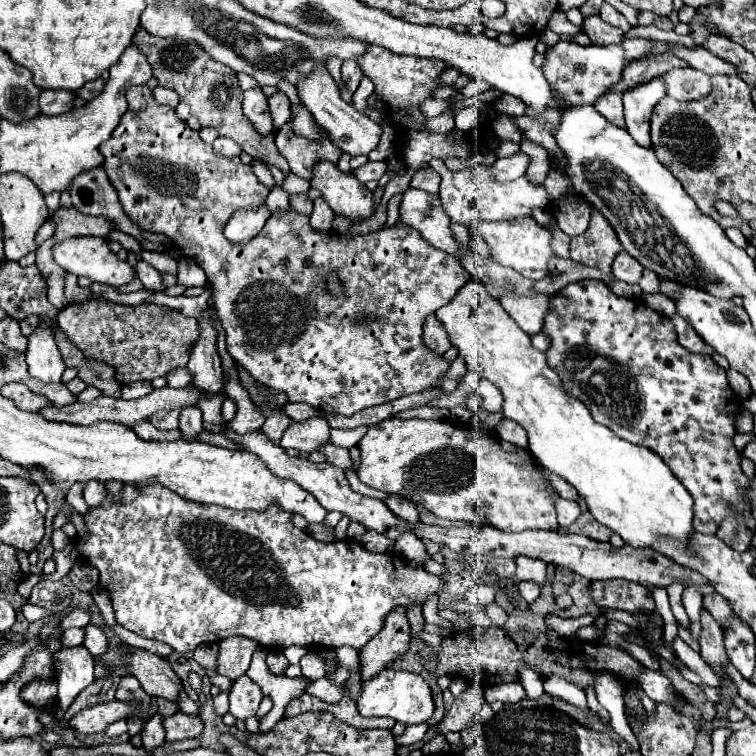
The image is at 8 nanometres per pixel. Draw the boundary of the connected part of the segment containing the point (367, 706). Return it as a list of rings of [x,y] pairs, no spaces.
[[[383,669],[375,677],[361,681],[361,695],[357,699],[357,709],[363,717],[391,717],[405,725],[425,723],[433,715],[433,697],[429,685],[421,675],[409,671]]]

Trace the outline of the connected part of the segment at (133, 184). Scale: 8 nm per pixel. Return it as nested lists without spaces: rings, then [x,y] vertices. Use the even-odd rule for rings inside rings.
[[[135,85],[131,89],[127,89],[127,111],[123,113],[121,117],[121,123],[117,125],[117,129],[113,131],[111,139],[107,143],[101,145],[101,153],[105,157],[105,165],[103,169],[107,171],[109,175],[109,181],[113,183],[113,187],[117,189],[119,193],[119,199],[121,199],[121,205],[125,209],[125,213],[145,231],[153,231],[153,233],[165,233],[167,237],[171,237],[173,245],[189,259],[193,259],[207,275],[207,279],[211,281],[213,285],[213,299],[215,299],[215,307],[217,307],[217,313],[219,313],[219,319],[223,323],[223,329],[227,333],[227,351],[229,355],[239,363],[239,365],[247,365],[247,371],[261,383],[261,385],[267,385],[267,387],[273,387],[273,389],[279,389],[279,391],[285,391],[289,401],[291,403],[309,403],[313,407],[321,407],[319,411],[323,413],[339,413],[339,415],[345,415],[345,417],[351,417],[353,413],[357,411],[363,411],[365,407],[375,407],[375,405],[381,405],[381,403],[387,403],[387,401],[393,401],[393,399],[399,399],[403,395],[409,395],[409,393],[419,393],[427,387],[431,387],[441,375],[445,375],[445,371],[449,369],[449,363],[443,359],[443,357],[435,357],[433,353],[427,353],[423,349],[423,339],[421,339],[421,333],[423,333],[423,323],[427,319],[427,315],[435,313],[435,309],[447,305],[447,301],[451,301],[451,297],[455,297],[455,293],[463,287],[463,283],[467,283],[471,279],[471,275],[467,273],[467,269],[463,269],[463,265],[427,245],[427,241],[423,241],[423,237],[419,235],[419,231],[411,229],[409,225],[397,221],[393,227],[385,227],[377,233],[369,233],[369,235],[357,235],[357,237],[349,237],[345,239],[343,235],[337,235],[337,233],[321,233],[321,231],[315,231],[311,225],[309,225],[309,217],[307,215],[301,215],[297,213],[295,209],[291,211],[275,211],[267,225],[247,243],[231,243],[229,239],[225,239],[223,235],[223,227],[225,223],[229,221],[229,217],[233,215],[233,211],[237,209],[243,209],[243,207],[259,207],[265,203],[267,195],[269,195],[269,187],[265,187],[263,183],[257,181],[255,173],[251,171],[251,165],[245,165],[241,163],[239,157],[223,157],[223,155],[217,155],[213,151],[211,145],[207,145],[197,131],[191,131],[189,125],[179,119],[179,115],[171,109],[171,107],[165,107],[165,105],[159,105],[155,103],[153,99],[153,91],[147,87],[147,85]],[[331,271],[337,271],[339,273],[339,279],[341,279],[341,285],[345,289],[345,297],[343,299],[337,299],[333,297],[329,291],[325,291],[325,279]]]

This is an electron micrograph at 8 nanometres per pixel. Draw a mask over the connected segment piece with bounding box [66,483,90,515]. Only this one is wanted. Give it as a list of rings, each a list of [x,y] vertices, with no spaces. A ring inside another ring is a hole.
[[[75,483],[68,491],[66,501],[80,514],[86,514],[90,507],[83,498],[83,483]]]

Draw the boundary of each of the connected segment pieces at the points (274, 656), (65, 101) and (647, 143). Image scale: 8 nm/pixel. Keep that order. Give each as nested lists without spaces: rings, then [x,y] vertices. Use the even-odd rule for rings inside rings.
[[[269,651],[269,655],[267,655],[267,667],[269,667],[271,673],[281,675],[287,665],[289,665],[289,661],[285,659],[285,655],[281,651]]]
[[[41,91],[39,105],[45,115],[61,115],[73,109],[75,91]]]
[[[661,79],[643,83],[635,89],[629,89],[623,93],[623,107],[625,107],[625,123],[629,135],[641,145],[641,147],[651,147],[651,137],[649,137],[649,117],[657,101],[665,97],[665,85]]]

